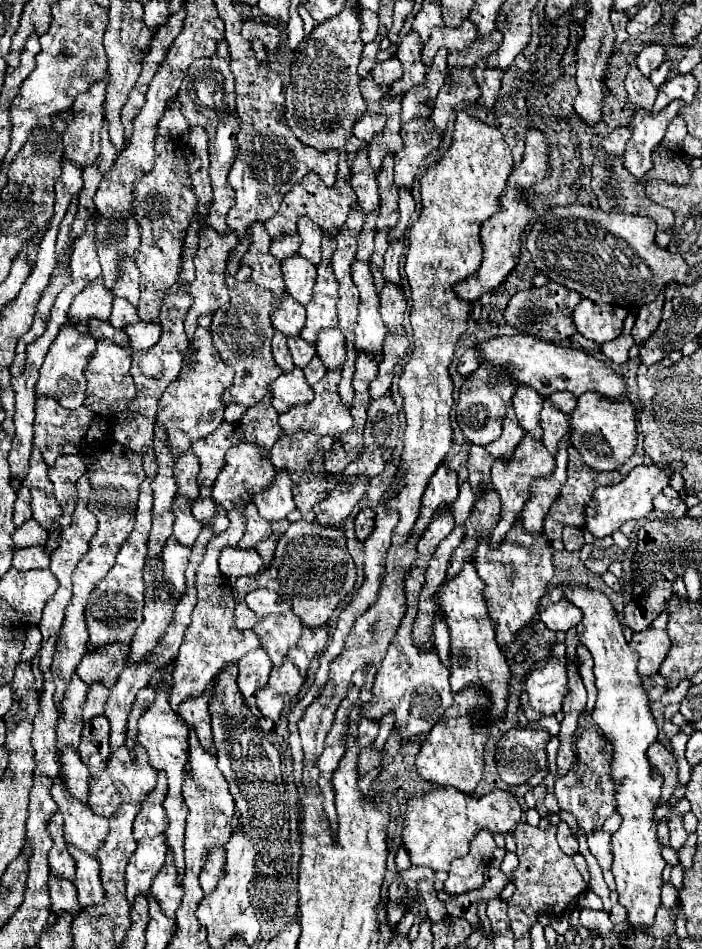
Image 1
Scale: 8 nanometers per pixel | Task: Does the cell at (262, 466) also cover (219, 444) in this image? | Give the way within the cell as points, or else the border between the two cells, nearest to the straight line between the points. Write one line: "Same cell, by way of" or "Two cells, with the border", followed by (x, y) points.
Two cells, with the border (211, 488), (216, 482), (220, 471), (224, 468), (228, 449), (244, 440)

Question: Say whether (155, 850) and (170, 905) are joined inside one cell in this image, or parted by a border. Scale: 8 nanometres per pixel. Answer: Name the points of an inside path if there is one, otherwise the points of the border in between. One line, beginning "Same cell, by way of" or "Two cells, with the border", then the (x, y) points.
Two cells, with the border (149, 894), (150, 885), (152, 884), (154, 877), (160, 872), (160, 869), (163, 869), (169, 850)

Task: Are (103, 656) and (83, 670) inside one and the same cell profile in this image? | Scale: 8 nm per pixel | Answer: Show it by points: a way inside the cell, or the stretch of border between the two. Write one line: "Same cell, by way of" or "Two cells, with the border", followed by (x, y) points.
Same cell, by way of (95, 667)

